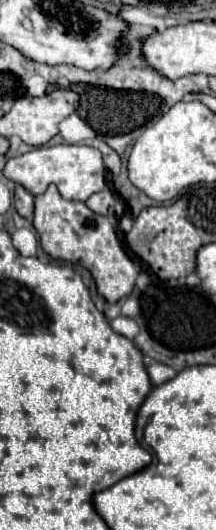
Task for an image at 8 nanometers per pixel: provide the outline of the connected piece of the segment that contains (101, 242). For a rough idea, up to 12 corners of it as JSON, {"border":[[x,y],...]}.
{"border":[[35,196],[33,226],[55,260],[79,262],[113,304],[139,272],[109,218]]}

